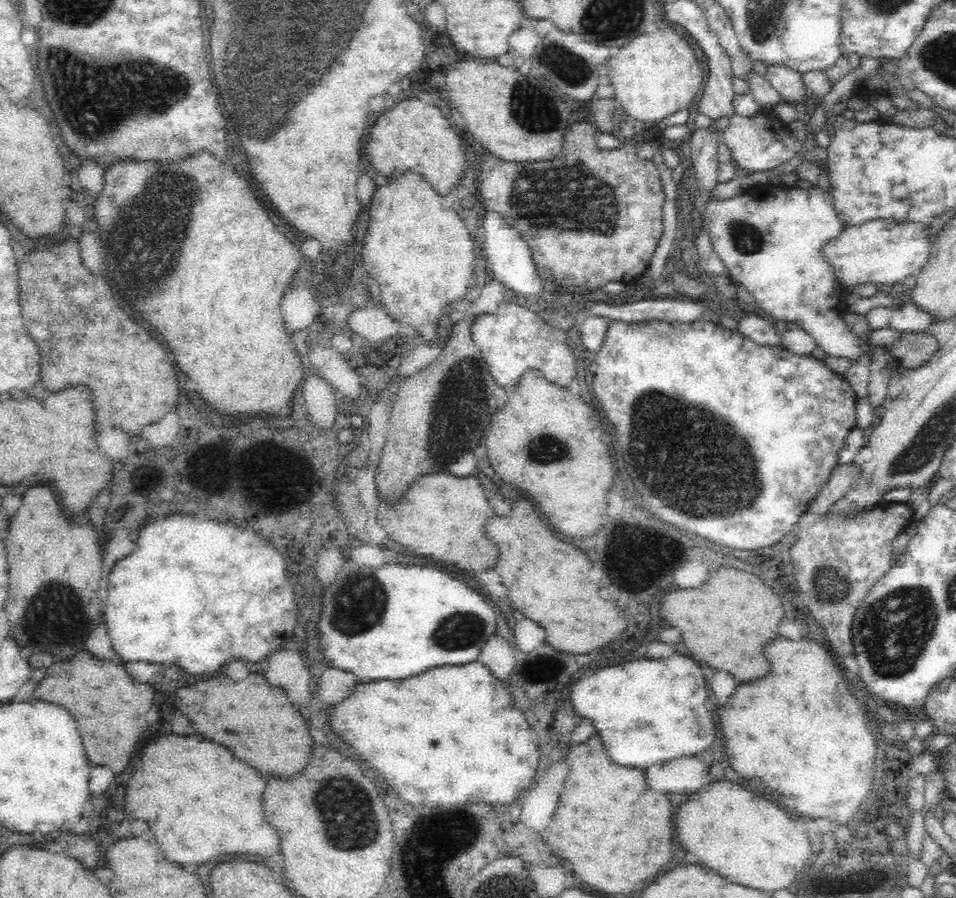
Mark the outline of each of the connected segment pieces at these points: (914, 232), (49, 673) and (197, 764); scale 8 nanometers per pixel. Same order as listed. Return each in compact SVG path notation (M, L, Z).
M884 219L867 220L860 224L843 224L842 230L835 238L820 248L819 253L831 270L836 287L842 290L857 289L862 284L889 284L901 283L910 273L918 272L926 262L927 254L934 244L929 230L924 231L922 226L911 222L895 223Z
M76 652L70 660L54 662L47 668L32 697L62 704L78 724L90 764L108 764L118 774L126 768L138 748L138 738L148 728L152 694L154 688L132 680L122 664L98 660L88 652Z
M198 734L156 736L138 750L134 762L132 776L124 788L124 814L146 820L162 856L178 862L184 872L194 874L199 864L218 854L258 848L258 854L270 856L278 850L278 834L268 824L262 824L260 794L264 780L226 746Z

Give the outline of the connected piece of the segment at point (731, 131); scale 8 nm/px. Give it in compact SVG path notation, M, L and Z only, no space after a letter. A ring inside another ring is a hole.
M761 110L753 118L744 118L736 114L720 136L722 142L730 149L732 164L739 172L746 174L775 169L802 152L803 142L795 137L789 126L782 125L776 119L774 112Z

